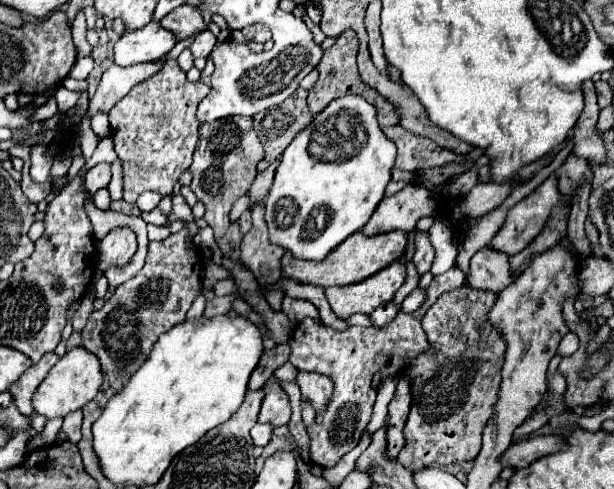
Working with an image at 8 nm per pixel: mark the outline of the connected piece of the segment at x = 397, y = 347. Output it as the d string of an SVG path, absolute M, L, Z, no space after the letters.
M458 266L440 276L434 276L432 284L428 286L428 300L422 304L422 308L412 314L398 312L396 318L384 328L350 326L344 332L336 332L314 318L304 318L300 324L296 324L290 338L290 362L298 370L326 374L334 380L332 402L322 414L316 416L314 426L308 428L310 460L314 464L334 468L338 460L360 442L362 430L372 416L378 386L384 382L384 378L400 374L404 366L408 366L416 356L420 356L420 352L428 350L428 338L420 326L420 318L428 312L428 308L438 300L440 294L454 290L464 282L466 276Z

